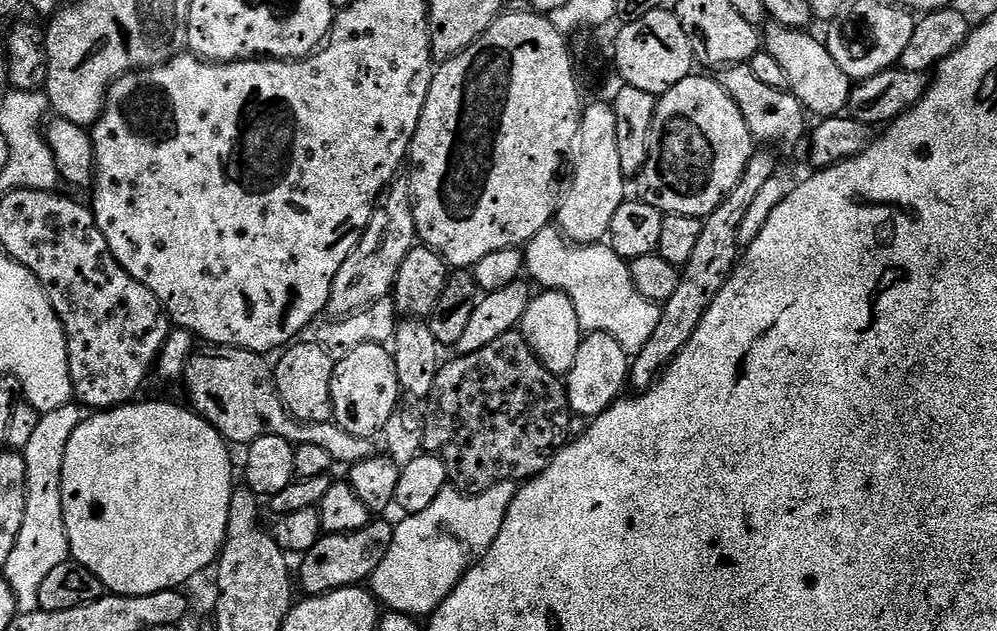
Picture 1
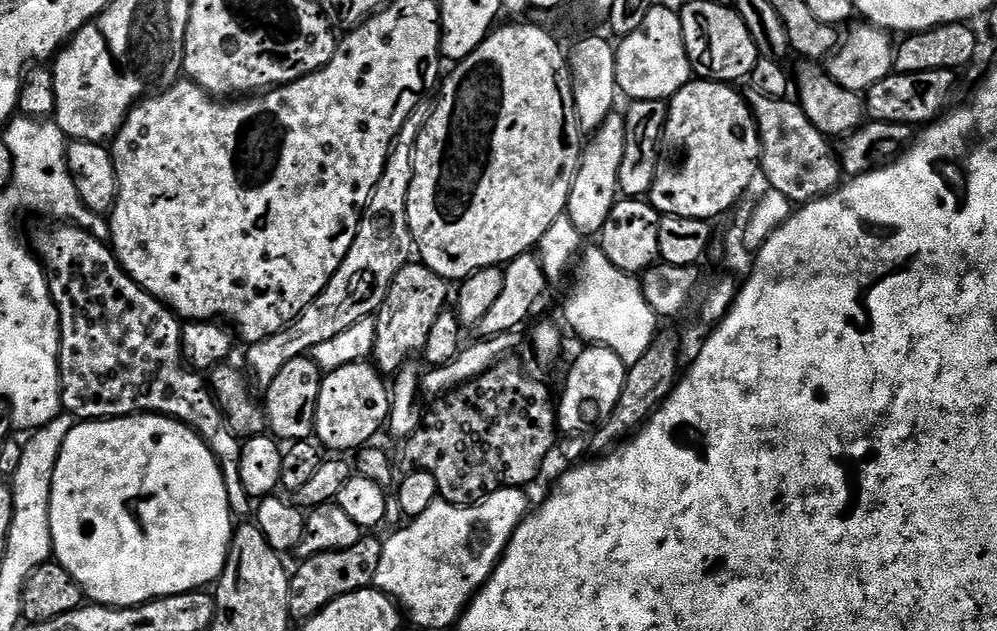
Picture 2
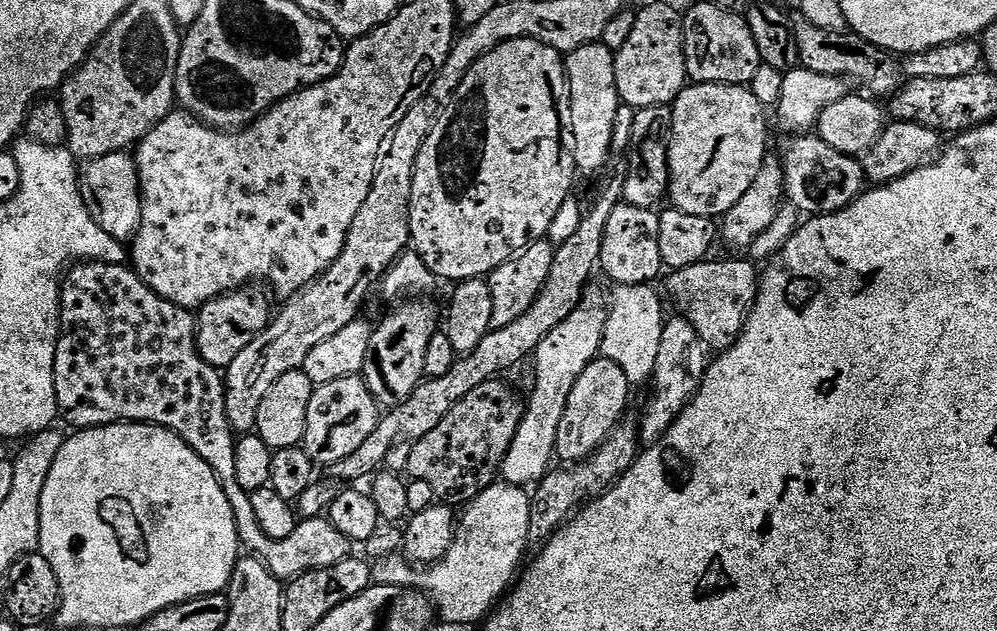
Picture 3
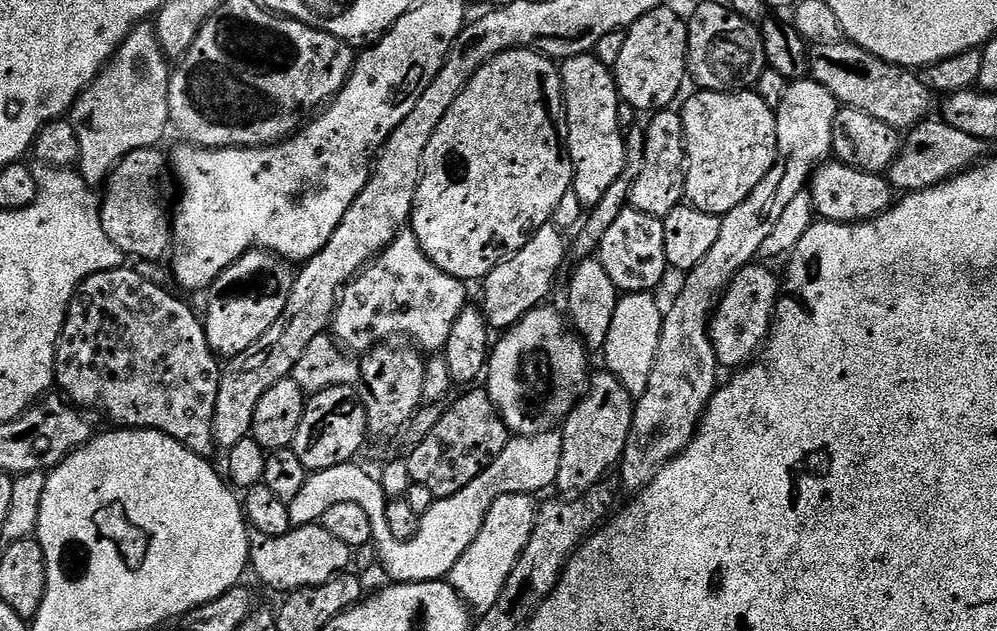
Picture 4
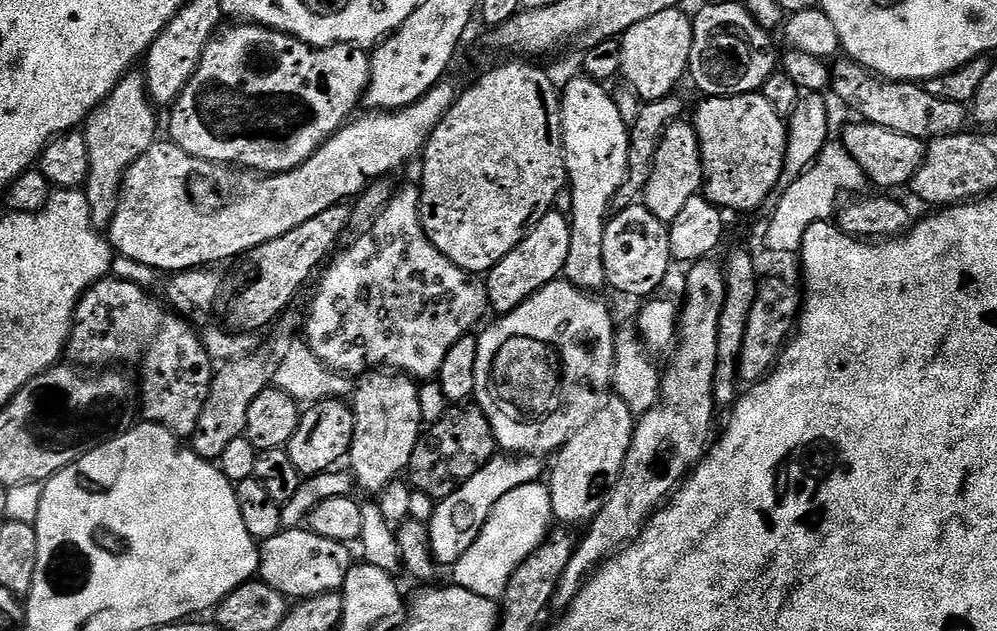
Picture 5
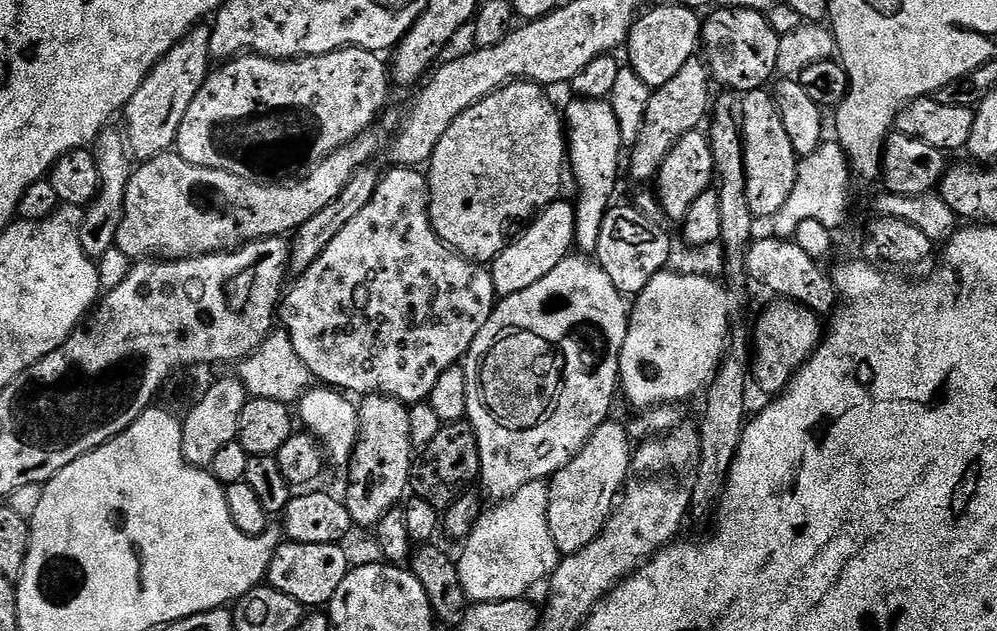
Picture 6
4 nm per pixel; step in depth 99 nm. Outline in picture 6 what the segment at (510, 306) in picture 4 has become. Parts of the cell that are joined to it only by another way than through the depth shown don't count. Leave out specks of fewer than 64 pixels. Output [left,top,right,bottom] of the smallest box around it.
[490,198,576,297]

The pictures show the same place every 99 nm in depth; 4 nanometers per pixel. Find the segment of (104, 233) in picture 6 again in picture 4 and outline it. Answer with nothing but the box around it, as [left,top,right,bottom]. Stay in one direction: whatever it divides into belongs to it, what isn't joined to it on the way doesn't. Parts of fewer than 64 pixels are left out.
[70,22,170,186]

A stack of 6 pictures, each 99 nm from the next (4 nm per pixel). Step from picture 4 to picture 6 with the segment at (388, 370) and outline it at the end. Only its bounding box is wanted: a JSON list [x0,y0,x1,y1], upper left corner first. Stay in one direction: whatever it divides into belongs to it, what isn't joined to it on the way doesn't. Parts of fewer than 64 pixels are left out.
[342,396,414,529]

